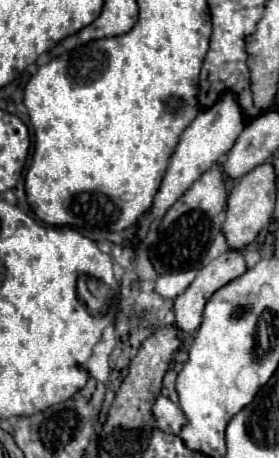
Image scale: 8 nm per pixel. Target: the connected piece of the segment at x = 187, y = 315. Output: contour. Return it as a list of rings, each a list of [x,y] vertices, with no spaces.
[[[228,251],[208,261],[188,285],[184,293],[174,299],[174,325],[184,333],[192,333],[200,327],[202,307],[218,287],[224,287],[230,279],[236,279],[246,271],[246,263],[238,251]]]

